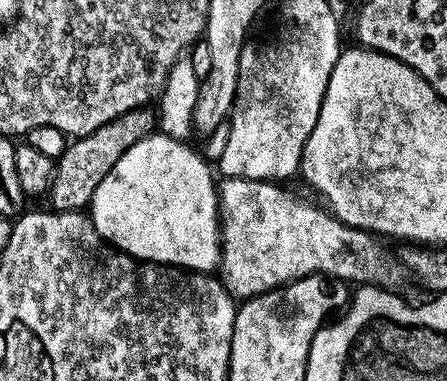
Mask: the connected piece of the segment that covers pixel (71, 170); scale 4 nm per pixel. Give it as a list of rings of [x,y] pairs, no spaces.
[[[150,107],[135,108],[132,112],[113,118],[113,122],[105,122],[93,134],[72,139],[64,147],[61,155],[55,160],[55,173],[51,175],[50,207],[56,212],[77,212],[90,205],[97,186],[101,186],[101,178],[113,170],[117,158],[129,150],[141,138],[152,135],[157,128],[157,116]]]

